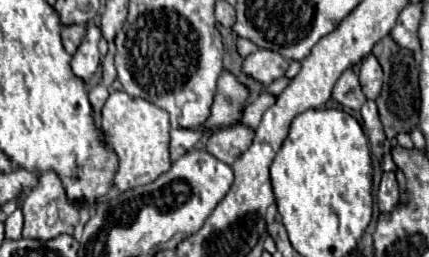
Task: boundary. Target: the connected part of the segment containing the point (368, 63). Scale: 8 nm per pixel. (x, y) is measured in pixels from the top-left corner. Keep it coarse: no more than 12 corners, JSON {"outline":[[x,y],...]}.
{"outline":[[373,54],[363,58],[359,82],[367,100],[383,85],[383,70]]}

